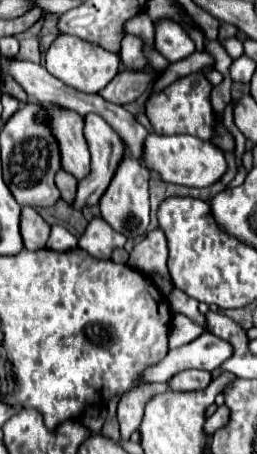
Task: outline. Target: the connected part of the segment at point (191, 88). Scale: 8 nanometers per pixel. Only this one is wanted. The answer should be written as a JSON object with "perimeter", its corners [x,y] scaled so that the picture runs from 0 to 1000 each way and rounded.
{"perimeter":[[[747,161],[685,174],[646,196],[584,205],[568,222],[568,258],[584,262],[599,289],[623,297],[747,297],[770,306],[825,306],[840,253],[817,231],[817,200],[825,187],[786,161]]]}

